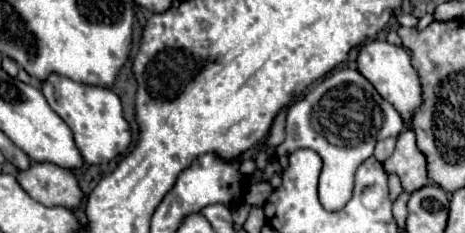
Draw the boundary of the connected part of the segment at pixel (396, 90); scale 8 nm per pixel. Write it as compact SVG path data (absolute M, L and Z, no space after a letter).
M370 41L358 51L358 71L376 87L376 91L394 105L400 117L410 123L416 109L422 105L422 89L418 81L418 73L412 67L410 53L404 47L390 45L388 41Z

